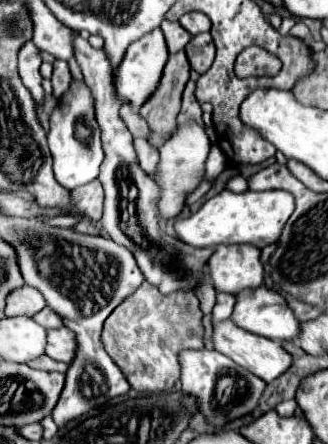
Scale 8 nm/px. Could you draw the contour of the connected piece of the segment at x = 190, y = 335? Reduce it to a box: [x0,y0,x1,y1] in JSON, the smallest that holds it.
[103,283,203,393]

